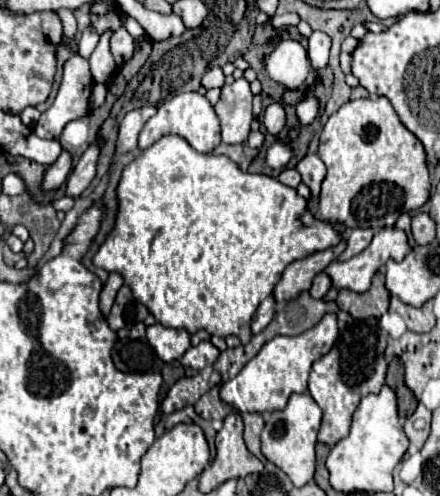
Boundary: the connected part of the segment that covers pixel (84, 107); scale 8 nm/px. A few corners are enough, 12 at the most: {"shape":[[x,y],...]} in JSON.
{"shape":[[71,57],[53,105],[35,133],[59,139],[63,127],[89,113],[91,71]]}

